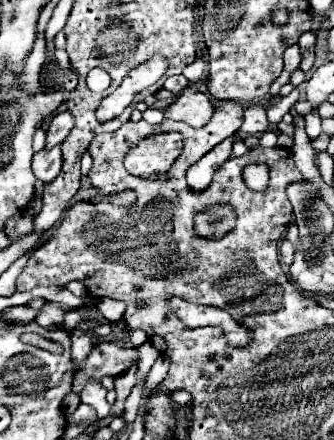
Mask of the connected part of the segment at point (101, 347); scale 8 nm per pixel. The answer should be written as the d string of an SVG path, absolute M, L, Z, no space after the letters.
M99 342L93 346L85 366L75 374L73 390L79 394L89 378L101 380L105 374L119 376L133 362L137 362L137 350L133 346L121 346L115 342Z

